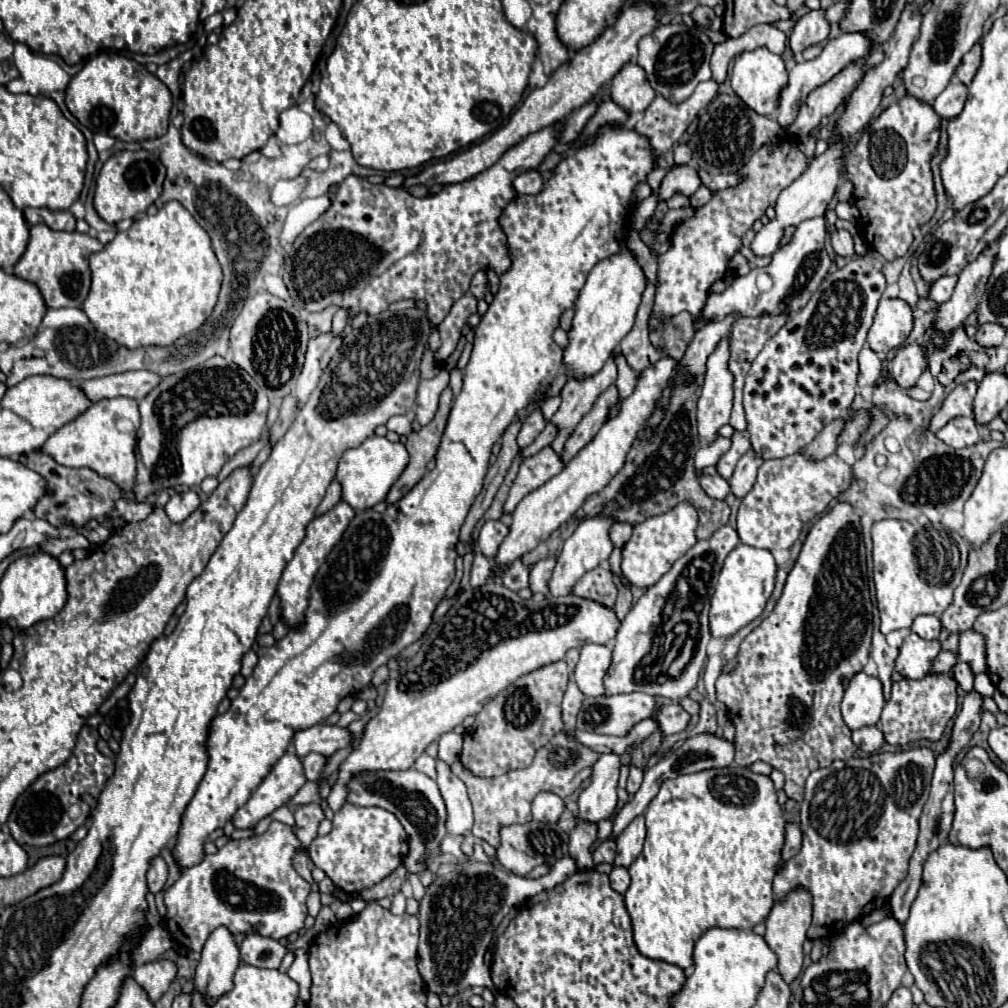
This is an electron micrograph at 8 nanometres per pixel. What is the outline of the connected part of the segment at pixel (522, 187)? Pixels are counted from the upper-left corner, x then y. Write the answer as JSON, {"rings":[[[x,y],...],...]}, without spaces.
{"rings":[[[537,170],[531,172],[523,172],[515,178],[515,192],[521,196],[529,196],[529,194],[539,194],[543,186],[541,174]]]}

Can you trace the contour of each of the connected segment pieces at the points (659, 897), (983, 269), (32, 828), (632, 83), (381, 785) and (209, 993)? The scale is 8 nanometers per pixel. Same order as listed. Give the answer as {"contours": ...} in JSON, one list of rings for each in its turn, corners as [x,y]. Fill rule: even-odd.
{"contours":[[[[729,766],[667,780],[645,810],[645,826],[645,846],[629,866],[631,886],[625,892],[625,902],[629,896],[633,938],[643,956],[675,964],[689,972],[695,942],[707,928],[751,930],[769,916],[775,904],[771,880],[785,840],[785,818],[769,776]]],[[[981,254],[975,262],[967,264],[965,270],[959,274],[959,282],[955,286],[953,296],[941,304],[937,312],[937,326],[943,330],[943,334],[949,334],[957,326],[963,324],[963,320],[977,308],[979,298],[983,296],[987,278],[991,274],[993,256]]],[[[83,726],[77,738],[77,744],[73,748],[71,758],[57,766],[55,770],[49,770],[45,774],[41,774],[15,802],[11,816],[7,820],[7,828],[11,832],[11,836],[21,844],[29,844],[29,846],[49,846],[55,844],[59,840],[69,838],[79,826],[85,824],[85,820],[91,814],[91,806],[87,802],[81,800],[83,794],[91,794],[95,800],[99,798],[99,794],[103,792],[103,786],[107,784],[107,780],[111,778],[111,774],[115,772],[115,762],[107,756],[103,756],[97,750],[97,740],[99,740],[99,732],[93,726]],[[71,804],[79,804],[81,806],[81,816],[77,820],[69,820],[67,818],[67,808]]],[[[627,64],[611,80],[611,98],[629,114],[645,112],[655,98],[655,90],[647,82],[639,64]]],[[[413,768],[403,772],[369,772],[349,782],[349,798],[357,806],[381,806],[393,812],[409,836],[409,854],[403,860],[409,874],[421,874],[441,860],[441,842],[447,836],[447,810],[433,778]]],[[[227,926],[213,930],[201,950],[195,974],[195,990],[205,994],[213,1004],[221,994],[233,988],[233,972],[239,966],[239,948]]]]}

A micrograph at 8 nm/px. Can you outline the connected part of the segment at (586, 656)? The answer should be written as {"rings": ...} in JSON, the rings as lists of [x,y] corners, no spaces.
{"rings":[[[585,644],[575,668],[575,682],[585,696],[603,696],[603,676],[611,666],[611,648]]]}

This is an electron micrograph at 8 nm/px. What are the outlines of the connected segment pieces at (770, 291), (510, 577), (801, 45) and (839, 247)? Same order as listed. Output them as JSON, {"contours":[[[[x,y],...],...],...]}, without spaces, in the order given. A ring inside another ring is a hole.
{"contours":[[[[823,216],[801,222],[791,242],[773,254],[773,260],[769,266],[765,268],[753,266],[753,270],[747,276],[735,278],[735,282],[723,294],[709,294],[703,316],[719,322],[731,312],[735,312],[737,316],[797,312],[809,302],[811,294],[819,288],[821,280],[825,278],[831,266],[831,258],[825,252],[825,238],[827,238],[827,226]]],[[[517,558],[517,560],[509,566],[509,570],[505,572],[505,576],[503,576],[501,582],[503,582],[509,590],[517,592],[517,590],[521,590],[521,588],[527,588],[529,572],[531,572],[531,566],[523,566],[523,560]]],[[[811,10],[797,20],[793,34],[789,36],[789,48],[795,58],[801,58],[803,50],[821,44],[829,34],[829,24],[823,18],[823,10]]],[[[835,230],[831,234],[831,246],[835,250],[835,254],[843,256],[843,258],[851,258],[855,254],[855,242],[853,236],[847,230]]]]}

